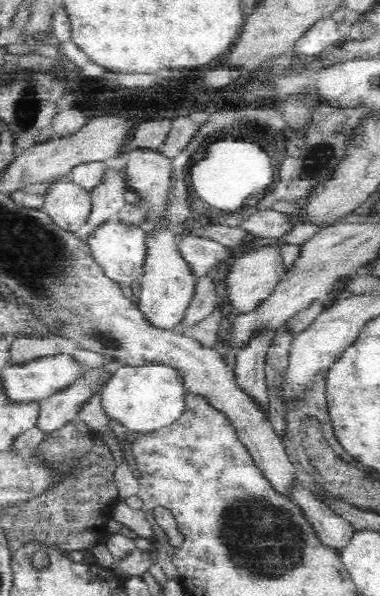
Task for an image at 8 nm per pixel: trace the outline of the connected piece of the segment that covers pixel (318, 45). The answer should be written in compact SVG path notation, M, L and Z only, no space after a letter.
M323 17L305 33L290 54L297 52L303 56L316 56L332 46L340 45L343 41L343 37L339 35L339 22L332 17Z

